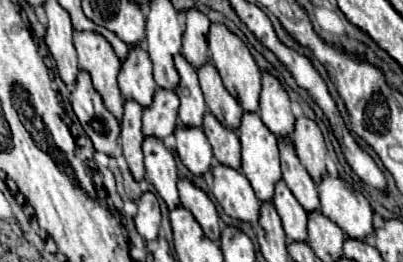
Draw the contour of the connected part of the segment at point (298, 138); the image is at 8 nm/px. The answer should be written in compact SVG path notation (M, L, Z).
M299 117L291 139L293 139L301 165L309 171L311 179L315 183L319 183L319 177L323 177L323 173L327 173L327 169L325 169L327 149L325 149L325 141L323 141L319 127L315 125L315 121L311 121L307 117Z

